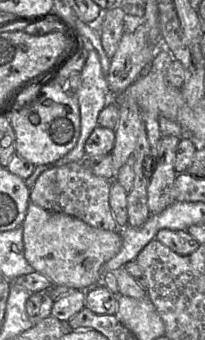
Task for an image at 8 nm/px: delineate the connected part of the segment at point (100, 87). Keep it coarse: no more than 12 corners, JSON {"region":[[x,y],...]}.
{"region":[[94,48],[75,93],[80,136],[60,159],[35,165],[24,179],[30,190],[42,172],[86,156],[86,140],[111,101],[107,75]]}

